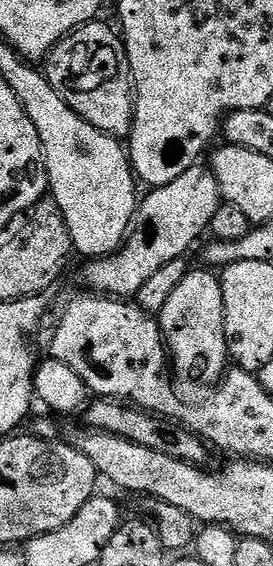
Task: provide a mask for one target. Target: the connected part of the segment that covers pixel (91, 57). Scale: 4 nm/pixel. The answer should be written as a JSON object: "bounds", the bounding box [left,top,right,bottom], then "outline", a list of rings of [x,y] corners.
{"bounds":[43,20,135,139],"outline":[[[101,20],[80,26],[44,59],[43,73],[51,88],[55,88],[55,92],[59,92],[65,103],[83,116],[87,124],[115,139],[128,139],[133,131],[135,91],[125,43],[114,27],[112,30],[104,26]]]}

